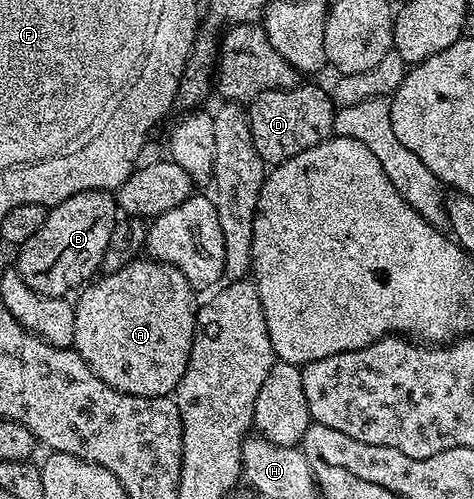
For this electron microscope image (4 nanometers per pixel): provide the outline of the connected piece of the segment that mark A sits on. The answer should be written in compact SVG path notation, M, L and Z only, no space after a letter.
M142 260L129 261L120 267L120 271L99 276L77 294L73 348L85 359L86 366L95 377L118 392L131 393L137 397L165 397L177 389L190 358L196 316L196 290L176 267L166 265L163 261Z

